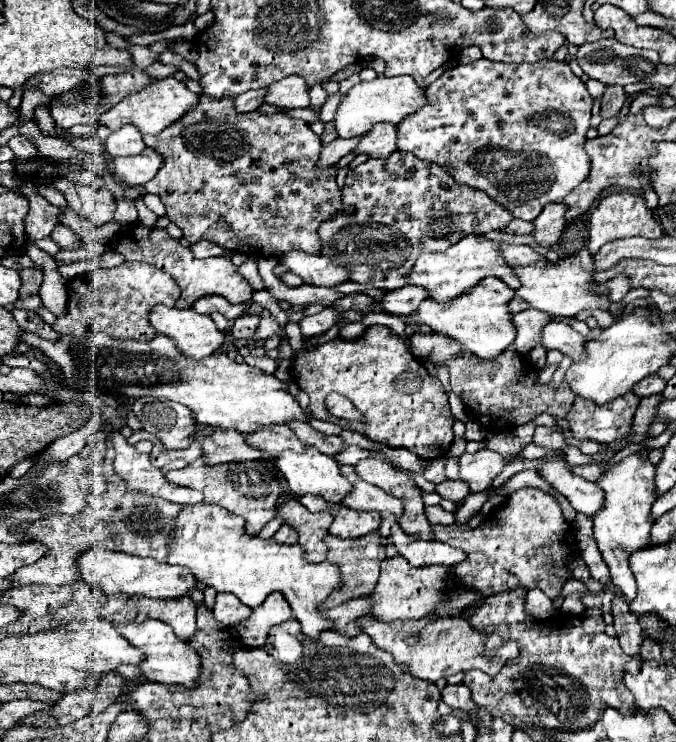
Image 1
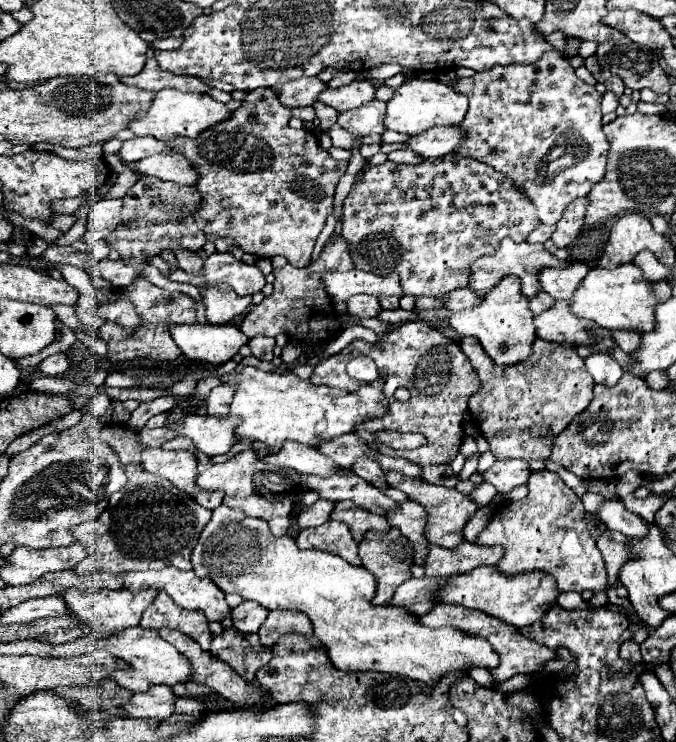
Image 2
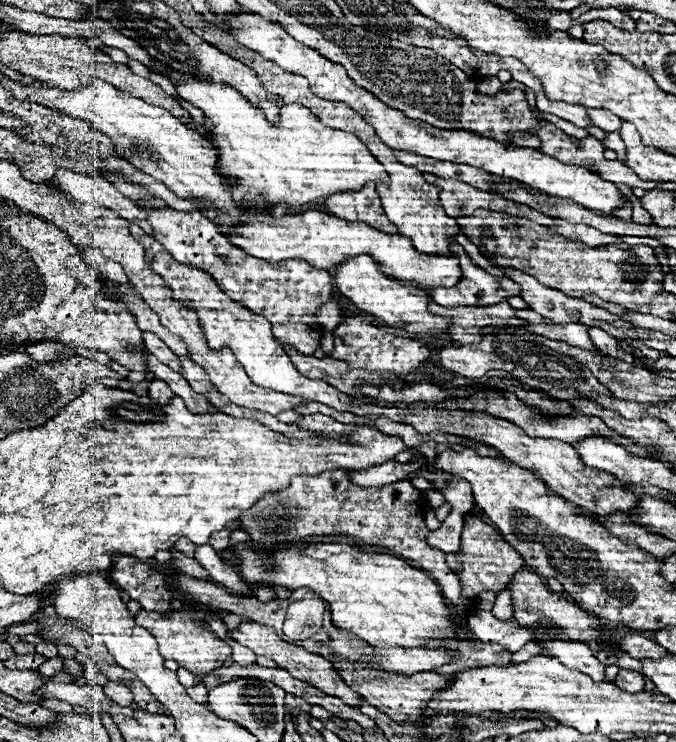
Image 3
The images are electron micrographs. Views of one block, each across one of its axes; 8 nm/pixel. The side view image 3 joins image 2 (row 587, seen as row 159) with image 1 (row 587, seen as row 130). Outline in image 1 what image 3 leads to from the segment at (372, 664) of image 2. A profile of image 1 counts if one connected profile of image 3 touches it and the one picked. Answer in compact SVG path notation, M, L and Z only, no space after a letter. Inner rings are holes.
M216 504L182 506L182 512L176 520L176 526L178 528L172 534L168 564L188 566L198 582L214 588L216 592L232 592L248 608L260 606L272 592L284 594L284 598L292 606L294 618L300 622L302 632L308 638L316 640L320 636L320 632L334 628L332 622L320 614L320 604L324 602L324 598L328 598L336 588L340 588L340 570L330 560L324 560L324 562L316 564L316 562L310 562L310 560L304 558L304 550L300 548L300 544L290 546L290 544L280 544L272 538L266 540L266 538L260 538L260 536L250 536L244 530L244 518L240 518L236 514L230 514L228 510L224 510Z

